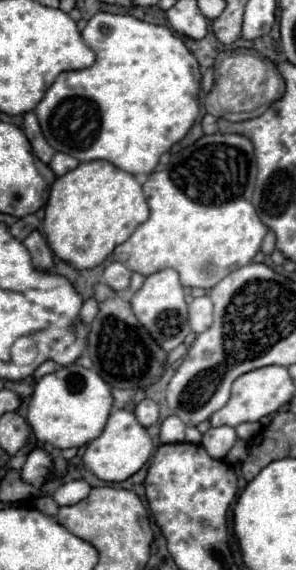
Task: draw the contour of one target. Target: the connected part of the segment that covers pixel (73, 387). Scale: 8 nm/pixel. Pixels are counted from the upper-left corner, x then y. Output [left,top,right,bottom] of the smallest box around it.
[27,364,113,448]

